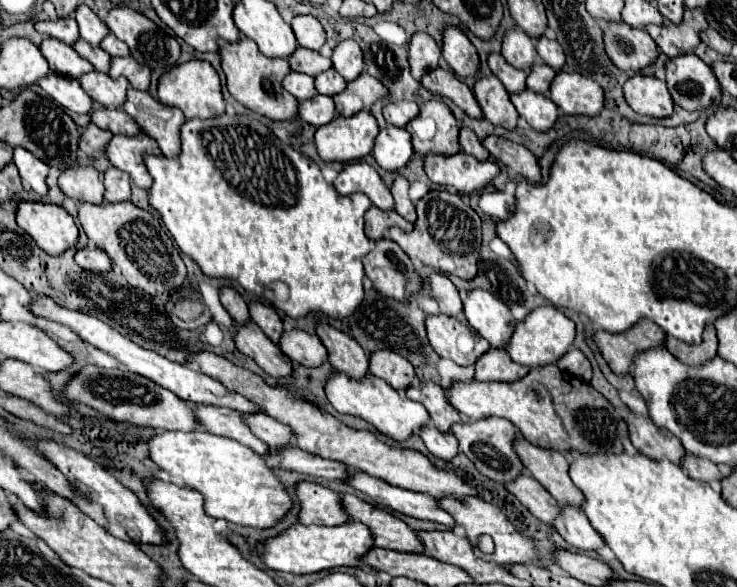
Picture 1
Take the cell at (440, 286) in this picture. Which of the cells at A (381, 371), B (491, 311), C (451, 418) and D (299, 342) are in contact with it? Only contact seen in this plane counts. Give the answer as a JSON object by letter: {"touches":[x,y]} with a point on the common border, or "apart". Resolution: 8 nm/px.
{"A":"apart","B":{"touches":[463,308]},"C":"apart","D":"apart"}

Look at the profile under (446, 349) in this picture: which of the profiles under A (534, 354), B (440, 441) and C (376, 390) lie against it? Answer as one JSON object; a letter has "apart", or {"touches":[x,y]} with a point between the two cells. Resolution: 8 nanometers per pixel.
{"A":"apart","B":"apart","C":"apart"}

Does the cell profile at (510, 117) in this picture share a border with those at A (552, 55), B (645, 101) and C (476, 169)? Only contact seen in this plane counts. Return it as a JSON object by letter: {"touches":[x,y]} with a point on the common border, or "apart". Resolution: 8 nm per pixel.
{"A":"apart","B":"apart","C":"apart"}

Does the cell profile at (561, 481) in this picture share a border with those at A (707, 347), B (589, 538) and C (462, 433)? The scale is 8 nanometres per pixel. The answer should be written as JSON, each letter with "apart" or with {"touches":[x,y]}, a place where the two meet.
{"A":"apart","B":{"touches":[571,505]},"C":{"touches":[518,455]}}

